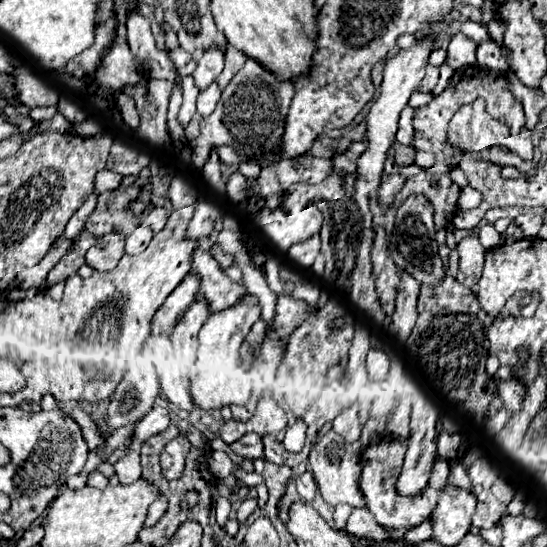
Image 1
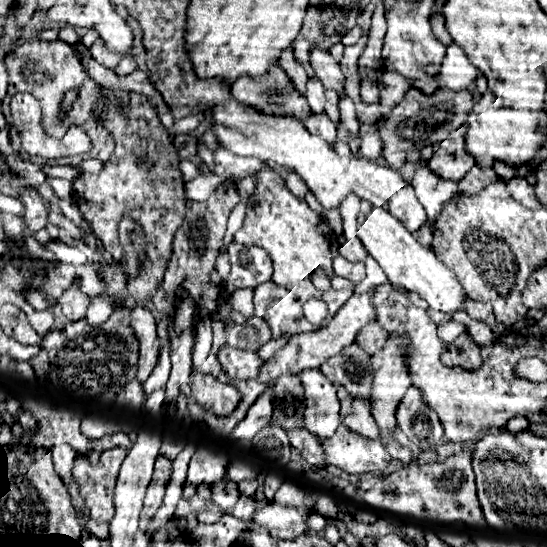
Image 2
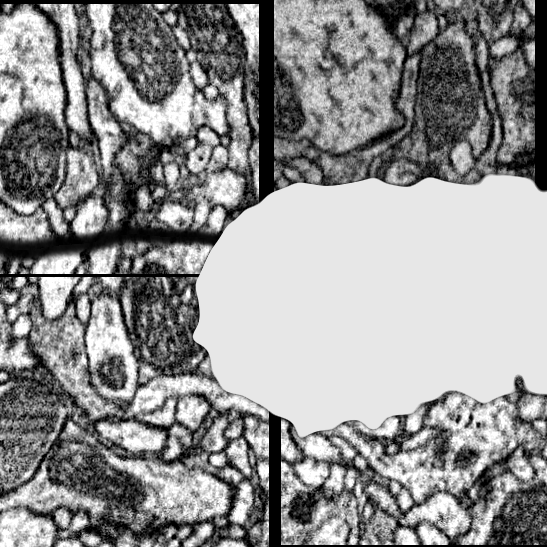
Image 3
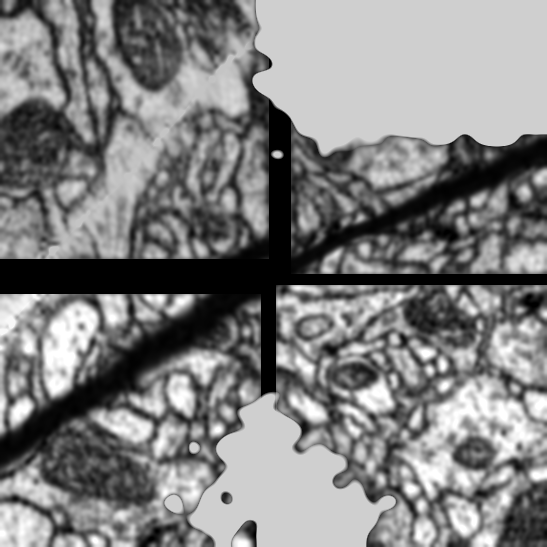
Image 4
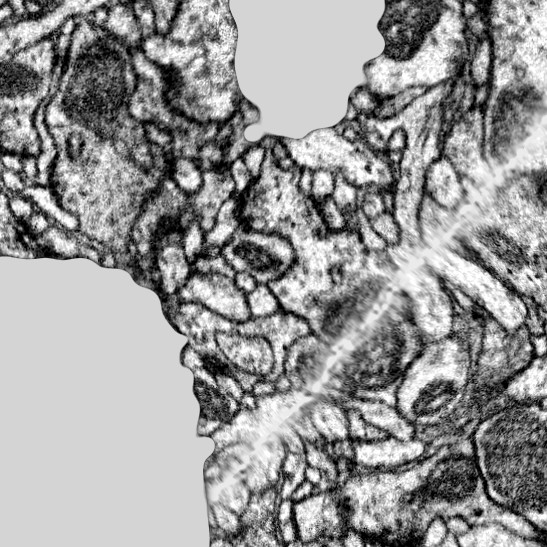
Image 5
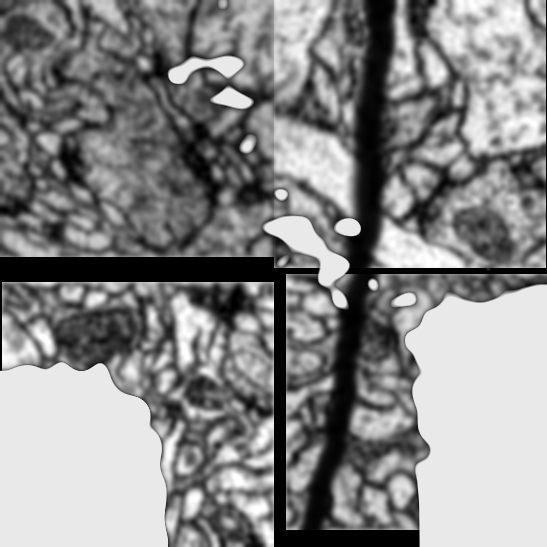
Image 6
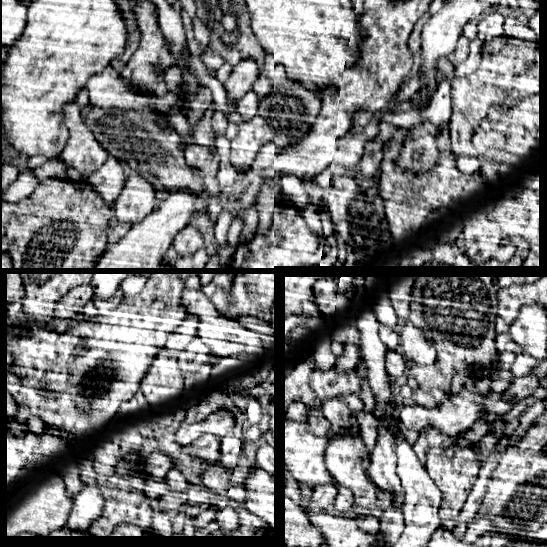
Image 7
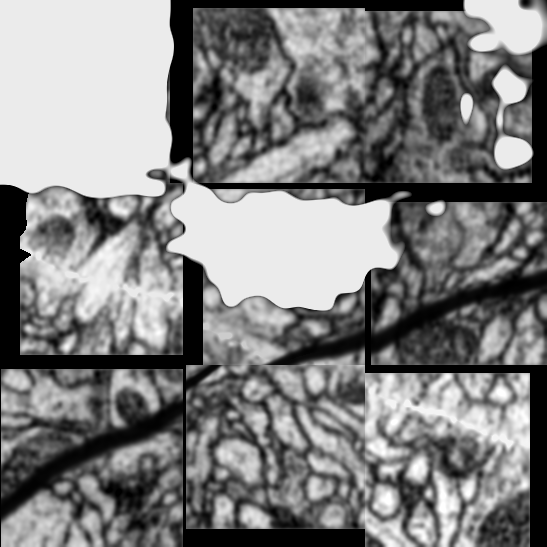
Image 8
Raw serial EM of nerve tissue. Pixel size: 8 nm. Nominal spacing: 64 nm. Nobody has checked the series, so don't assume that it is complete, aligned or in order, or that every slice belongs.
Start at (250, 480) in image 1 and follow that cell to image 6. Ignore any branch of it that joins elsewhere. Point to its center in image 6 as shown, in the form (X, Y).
(373, 502)

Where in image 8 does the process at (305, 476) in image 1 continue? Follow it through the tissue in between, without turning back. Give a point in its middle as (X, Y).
(273, 468)

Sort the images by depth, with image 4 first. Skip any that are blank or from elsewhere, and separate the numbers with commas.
4, 3, 5, 8, 6, 2, 7, 1

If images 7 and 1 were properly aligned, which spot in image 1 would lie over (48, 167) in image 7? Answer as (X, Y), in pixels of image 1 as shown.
(37, 122)

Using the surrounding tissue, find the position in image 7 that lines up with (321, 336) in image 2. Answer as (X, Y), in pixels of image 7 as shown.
(225, 326)

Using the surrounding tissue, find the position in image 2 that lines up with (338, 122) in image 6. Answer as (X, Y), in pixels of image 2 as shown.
(304, 111)

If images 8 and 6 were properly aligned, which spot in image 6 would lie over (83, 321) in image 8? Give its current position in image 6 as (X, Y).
(490, 287)

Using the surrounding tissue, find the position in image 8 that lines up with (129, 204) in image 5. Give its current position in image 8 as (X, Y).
(434, 240)

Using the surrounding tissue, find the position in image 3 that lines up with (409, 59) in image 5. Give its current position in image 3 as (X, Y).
(141, 98)

